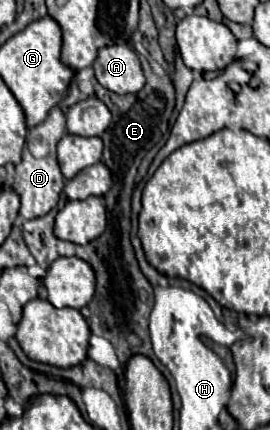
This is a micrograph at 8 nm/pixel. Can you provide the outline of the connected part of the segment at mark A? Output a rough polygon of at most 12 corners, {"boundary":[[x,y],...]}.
{"boundary":[[128,45],[98,49],[98,83],[118,95],[144,87],[142,65]]}

